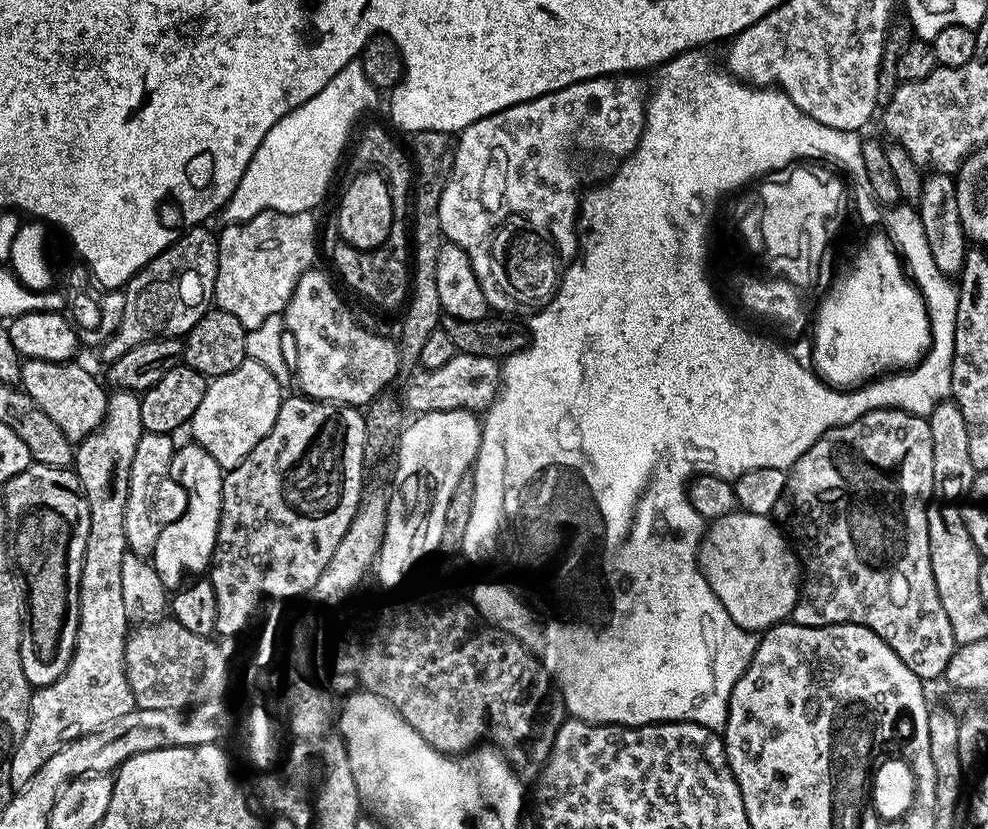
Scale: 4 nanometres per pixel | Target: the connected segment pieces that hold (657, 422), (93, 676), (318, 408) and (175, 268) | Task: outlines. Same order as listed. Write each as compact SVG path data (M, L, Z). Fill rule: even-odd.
M693 50L683 52L681 56L675 56L659 65L656 76L656 89L650 92L646 100L644 110L644 132L640 136L638 146L626 157L619 168L615 169L611 178L605 179L601 188L592 188L583 193L578 209L578 232L582 239L578 244L576 259L564 269L560 277L560 286L557 288L551 300L543 308L531 313L526 327L530 333L530 343L518 353L509 356L502 364L502 383L495 402L483 413L482 427L480 430L480 453L476 455L474 471L471 473L472 489L474 490L474 506L470 510L470 523L466 525L464 535L463 555L468 555L476 564L489 568L495 579L502 585L503 591L509 597L515 598L522 605L523 611L529 617L540 623L540 636L544 639L544 648L556 659L560 667L560 676L568 683L568 689L563 689L562 696L566 701L566 708L577 720L586 720L589 724L670 724L683 722L686 724L700 724L703 728L720 730L728 723L728 706L732 702L732 692L736 684L744 677L744 671L752 664L752 655L756 653L757 637L747 632L742 626L734 622L718 602L714 590L706 582L704 572L700 568L700 542L706 531L706 521L691 508L687 498L687 487L694 474L717 473L739 474L746 470L762 470L763 468L791 469L796 459L822 434L829 432L831 428L842 426L840 420L810 420L812 412L816 410L816 384L820 388L828 388L828 392L836 392L836 396L856 396L856 412L848 412L848 424L853 424L858 418L862 418L868 412L878 410L876 404L870 404L870 388L876 388L876 384L888 384L888 380L900 380L900 376L912 376L912 404L904 404L904 396L888 396L888 408L901 408L903 412L909 412L915 416L927 418L943 400L952 395L952 355L954 354L954 326L956 325L956 294L957 285L952 284L949 277L932 262L930 246L926 242L926 234L922 230L922 222L918 218L912 218L904 224L904 260L909 264L908 272L912 275L912 281L904 277L904 268L892 249L892 244L880 232L859 232L860 223L863 222L865 205L860 204L860 192L864 198L872 198L870 182L866 178L866 166L862 162L861 137L854 132L834 130L830 126L822 126L822 122L814 122L790 98L785 92L771 86L753 86L727 71L716 69L716 64L707 56L707 51ZM922 380L928 380L928 388L922 388Z
M116 390L109 395L108 409L99 428L91 432L85 440L79 441L79 443L75 445L74 471L78 479L82 482L82 490L86 494L86 502L90 506L90 534L86 534L86 558L84 559L82 578L80 579L80 621L78 622L78 638L76 639L76 649L70 658L70 666L66 666L66 674L62 674L62 678L58 678L58 682L54 682L45 688L37 688L32 693L32 701L28 707L26 734L22 734L22 742L18 746L18 750L14 754L12 765L10 766L10 778L12 779L13 789L20 790L31 784L32 781L36 779L38 770L42 770L42 766L46 766L46 762L50 762L50 758L54 758L54 754L58 754L58 750L62 750L67 744L72 744L79 736L97 732L99 728L104 728L107 724L114 723L118 718L130 714L133 708L136 707L136 703L132 697L132 691L128 685L128 679L126 678L126 670L124 669L124 642L128 638L130 621L126 614L126 602L122 602L122 558L129 555L128 543L126 542L126 498L128 497L128 487L130 486L130 462L134 462L134 450L138 450L138 442L143 438L144 434L140 396L134 392L121 392Z
M303 394L295 395L289 400L287 397L281 403L278 418L274 422L270 434L266 434L266 438L262 438L262 442L258 442L258 446L254 446L254 450L250 450L250 454L246 454L246 458L242 458L242 462L238 466L227 469L223 473L224 481L220 491L220 521L210 565L210 579L216 599L216 632L224 638L240 638L247 628L257 627L256 629L259 629L261 626L267 625L291 600L296 600L299 596L307 597L311 593L314 582L318 582L322 570L326 570L326 562L330 562L330 557L334 555L338 542L342 542L342 534L346 534L360 505L361 495L366 488L364 485L364 464L366 465L364 439L368 431L364 428L361 409L351 404L309 400Z
M208 226L190 228L169 248L162 250L160 256L155 256L145 268L133 274L126 285L127 291L123 293L124 309L120 312L120 325L104 344L105 361L122 358L126 350L157 336L183 338L188 335L194 322L198 322L198 318L208 311L210 294L216 290L216 242L217 237Z

